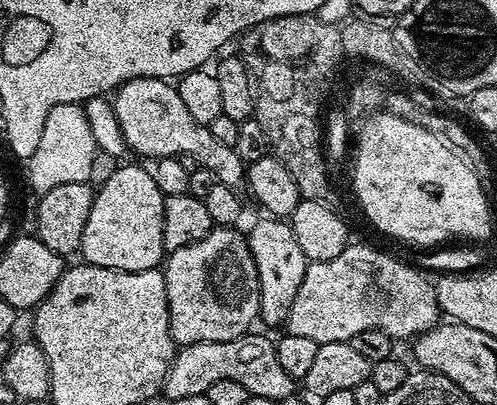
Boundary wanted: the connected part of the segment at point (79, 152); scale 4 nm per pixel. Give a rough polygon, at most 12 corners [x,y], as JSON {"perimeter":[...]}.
{"perimeter":[[81,104],[48,111],[25,162],[38,195],[89,182],[98,144]]}

